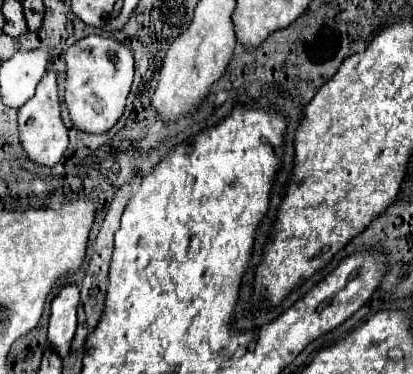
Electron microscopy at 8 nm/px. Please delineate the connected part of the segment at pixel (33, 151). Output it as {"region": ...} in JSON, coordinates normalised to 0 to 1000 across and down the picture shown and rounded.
{"region":[[[116,187],[111,203],[97,214],[87,251],[44,294],[44,332],[48,332],[48,380],[58,390],[58,406],[73,428],[107,439],[107,444],[131,444],[160,390],[165,390],[165,353],[145,310],[145,267],[140,267],[140,225],[136,225],[136,193]]]}

